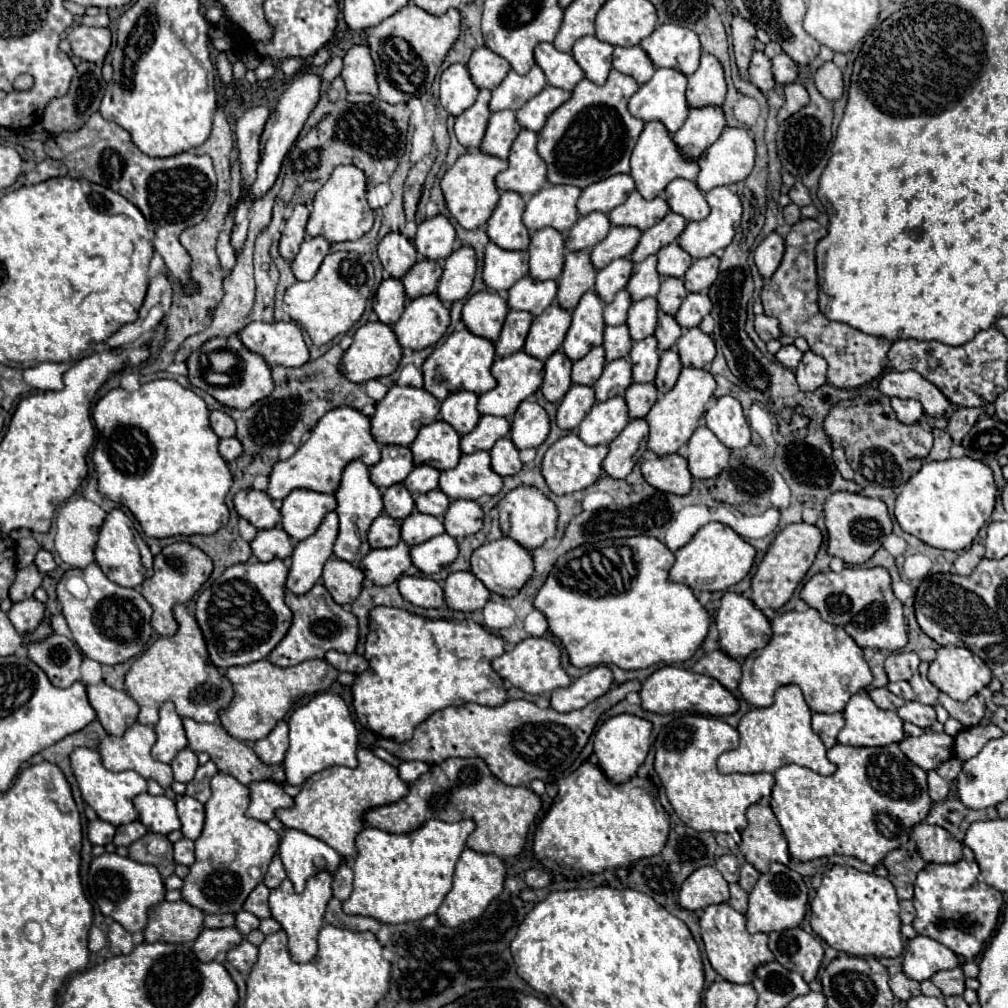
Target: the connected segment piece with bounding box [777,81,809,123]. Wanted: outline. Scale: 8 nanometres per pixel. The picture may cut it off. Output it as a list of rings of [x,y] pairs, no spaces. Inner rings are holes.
[[[793,81],[793,83],[785,85],[785,105],[781,107],[779,117],[777,117],[779,123],[785,121],[787,117],[791,117],[793,113],[801,111],[807,103],[809,103],[809,93],[807,93],[807,89],[805,89],[803,83]]]

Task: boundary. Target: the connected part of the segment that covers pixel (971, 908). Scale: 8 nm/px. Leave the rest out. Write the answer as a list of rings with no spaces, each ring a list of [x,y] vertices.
[[[957,861],[953,865],[927,863],[915,879],[915,919],[913,929],[949,947],[963,959],[975,959],[991,939],[1003,905],[1001,891],[989,887],[979,873],[977,861]]]

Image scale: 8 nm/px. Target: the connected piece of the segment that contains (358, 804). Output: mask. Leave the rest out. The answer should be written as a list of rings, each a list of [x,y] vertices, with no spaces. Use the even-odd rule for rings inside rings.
[[[359,747],[357,759],[359,759],[357,768],[333,766],[311,775],[303,783],[299,795],[295,797],[295,807],[279,809],[275,813],[275,817],[279,817],[287,829],[299,829],[307,835],[325,841],[343,859],[357,855],[355,835],[363,829],[361,821],[363,811],[377,805],[395,803],[401,797],[405,797],[405,793],[409,793],[409,785],[399,779],[397,767],[379,759],[371,749]]]

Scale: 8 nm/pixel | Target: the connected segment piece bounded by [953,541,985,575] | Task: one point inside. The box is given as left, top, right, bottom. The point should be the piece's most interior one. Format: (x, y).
(969, 559)

